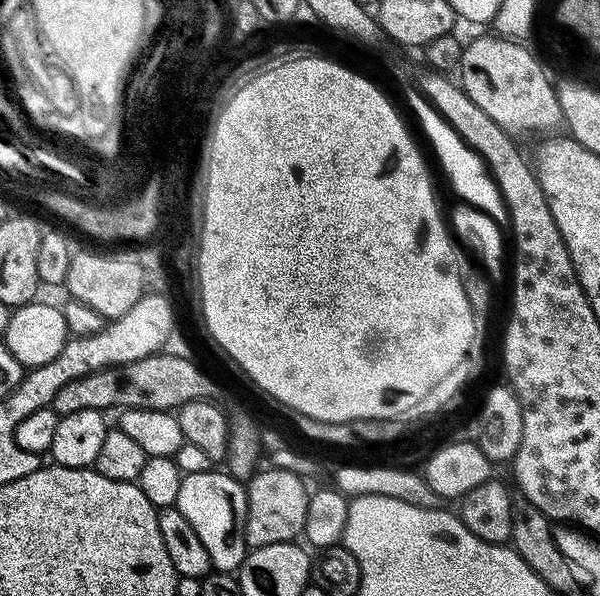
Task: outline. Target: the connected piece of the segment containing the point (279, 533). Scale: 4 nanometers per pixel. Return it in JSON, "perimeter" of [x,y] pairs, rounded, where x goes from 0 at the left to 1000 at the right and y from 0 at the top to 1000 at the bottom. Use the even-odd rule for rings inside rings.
{"perimeter":[[[453,782],[440,785],[427,790],[408,812],[412,829],[408,916],[415,923],[493,908],[507,894],[512,876],[512,849],[518,826],[517,820],[508,820],[510,807],[485,787]]]}

